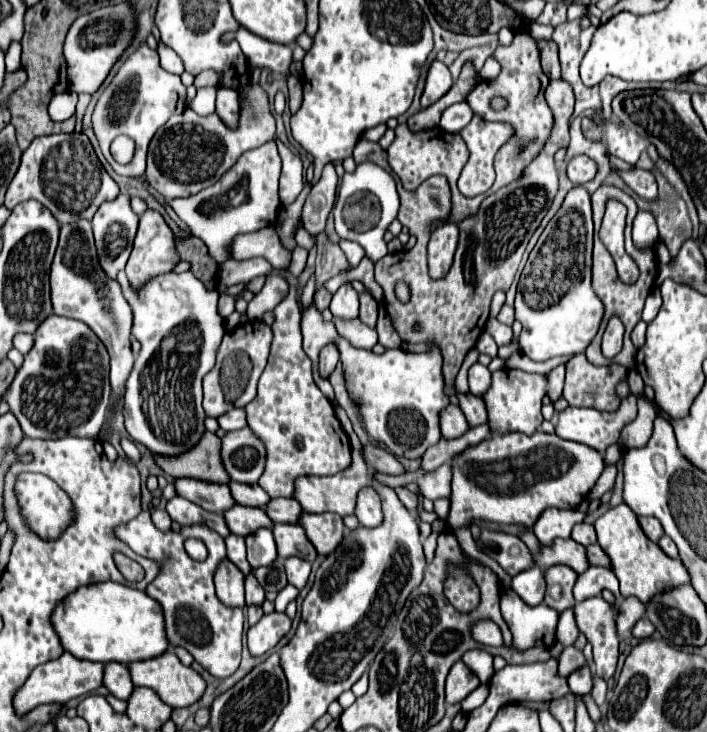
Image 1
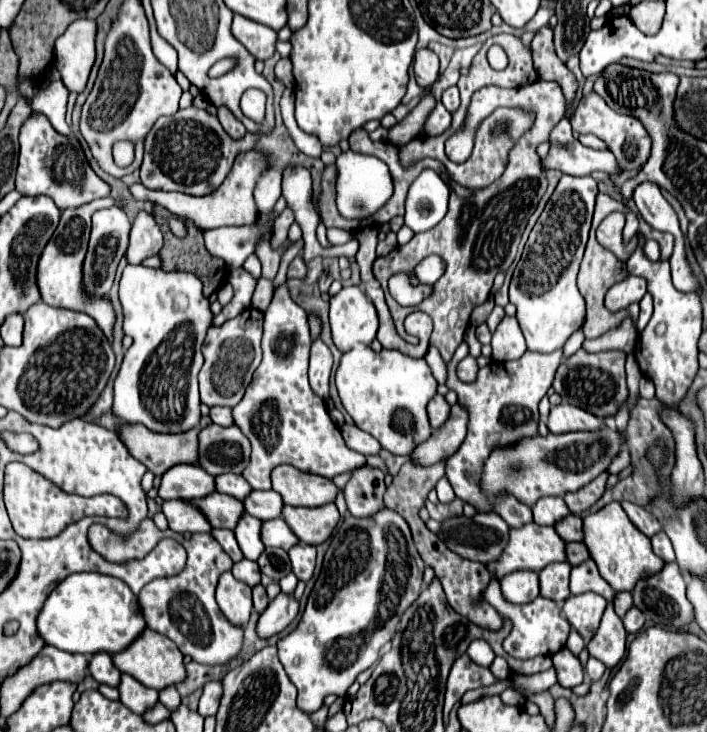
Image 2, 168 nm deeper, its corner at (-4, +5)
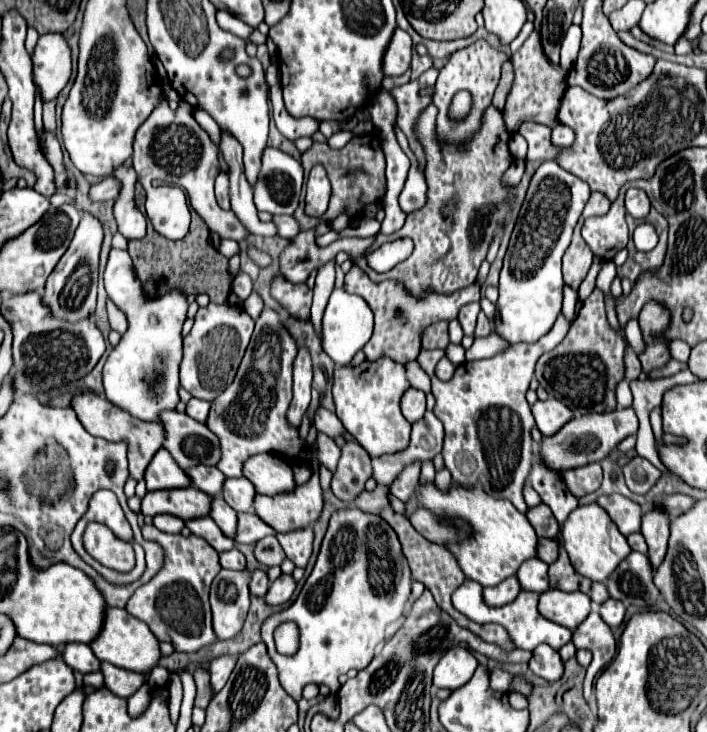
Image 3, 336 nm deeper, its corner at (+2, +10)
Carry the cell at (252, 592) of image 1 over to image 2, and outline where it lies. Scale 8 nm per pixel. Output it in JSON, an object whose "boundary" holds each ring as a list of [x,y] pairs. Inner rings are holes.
{"boundary":[[[242,559],[242,561],[234,563],[232,575],[234,575],[238,581],[248,583],[250,587],[254,587],[254,585],[260,583],[260,567],[258,567],[256,561],[250,561],[250,559]]]}

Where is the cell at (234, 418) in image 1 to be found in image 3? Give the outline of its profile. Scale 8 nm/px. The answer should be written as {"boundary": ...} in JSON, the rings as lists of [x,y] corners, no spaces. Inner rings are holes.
{"boundary":[[[192,398],[186,404],[186,414],[192,416],[194,420],[198,420],[198,422],[208,420],[208,410],[210,410],[210,402],[204,402],[204,400],[198,400],[198,398]]]}

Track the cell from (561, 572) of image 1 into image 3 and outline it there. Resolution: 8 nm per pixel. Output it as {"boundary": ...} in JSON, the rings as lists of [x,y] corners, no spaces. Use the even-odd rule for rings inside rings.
{"boundary":[[[532,558],[524,562],[518,570],[518,580],[522,590],[532,590],[532,592],[546,592],[550,588],[548,582],[548,564],[542,562],[540,558]]]}

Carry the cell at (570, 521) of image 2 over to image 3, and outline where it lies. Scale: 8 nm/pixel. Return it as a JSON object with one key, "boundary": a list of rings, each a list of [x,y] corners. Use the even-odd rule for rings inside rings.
{"boundary":[[[540,504],[536,508],[528,508],[526,516],[532,522],[532,526],[540,538],[556,538],[558,536],[560,524],[556,522],[556,518],[554,518],[552,510],[548,510],[548,506]]]}

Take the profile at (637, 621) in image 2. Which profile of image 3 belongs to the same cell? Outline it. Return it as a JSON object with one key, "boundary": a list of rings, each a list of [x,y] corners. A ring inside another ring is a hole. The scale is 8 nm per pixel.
{"boundary":[[[606,600],[602,606],[600,606],[600,616],[604,618],[604,622],[612,628],[618,628],[622,622],[624,622],[624,616],[626,616],[626,606],[622,602],[616,602],[616,600]]]}

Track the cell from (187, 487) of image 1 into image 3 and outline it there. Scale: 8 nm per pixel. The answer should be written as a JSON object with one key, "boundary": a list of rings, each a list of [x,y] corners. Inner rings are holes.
{"boundary":[[[160,450],[150,466],[146,468],[144,474],[146,480],[146,488],[152,490],[170,490],[170,488],[186,488],[190,486],[190,478],[184,470],[180,470],[180,466],[176,466],[174,458],[168,454],[168,450]]]}

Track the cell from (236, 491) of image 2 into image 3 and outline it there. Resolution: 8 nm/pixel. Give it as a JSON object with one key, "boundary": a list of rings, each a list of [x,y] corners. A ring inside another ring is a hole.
{"boundary":[[[204,464],[194,466],[188,470],[188,476],[190,476],[194,488],[198,488],[210,496],[222,494],[222,486],[224,486],[226,476],[216,466],[204,466]]]}

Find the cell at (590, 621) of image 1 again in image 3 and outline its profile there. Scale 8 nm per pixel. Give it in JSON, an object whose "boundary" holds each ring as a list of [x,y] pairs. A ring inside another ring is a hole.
{"boundary":[[[548,590],[540,596],[538,610],[544,618],[566,626],[568,630],[576,630],[584,618],[590,614],[592,600],[584,592],[564,592],[564,590]]]}

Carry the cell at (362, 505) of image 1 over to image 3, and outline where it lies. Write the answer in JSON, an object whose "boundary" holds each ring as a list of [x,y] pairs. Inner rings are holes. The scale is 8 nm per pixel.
{"boundary":[[[348,438],[342,446],[342,456],[332,478],[332,492],[344,504],[352,504],[360,492],[364,492],[366,480],[372,476],[372,458],[356,442]]]}

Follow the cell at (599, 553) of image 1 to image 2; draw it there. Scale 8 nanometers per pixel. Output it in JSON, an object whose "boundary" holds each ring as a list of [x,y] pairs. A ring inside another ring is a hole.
{"boundary":[[[566,543],[566,561],[570,565],[580,565],[582,561],[586,561],[590,555],[586,553],[584,543]]]}

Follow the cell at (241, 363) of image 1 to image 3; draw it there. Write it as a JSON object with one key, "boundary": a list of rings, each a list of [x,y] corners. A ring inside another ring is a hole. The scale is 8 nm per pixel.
{"boundary":[[[208,304],[206,308],[200,308],[190,334],[184,336],[184,360],[180,364],[182,388],[186,388],[194,398],[208,402],[216,400],[224,388],[232,384],[252,332],[254,318],[246,314],[242,304]]]}

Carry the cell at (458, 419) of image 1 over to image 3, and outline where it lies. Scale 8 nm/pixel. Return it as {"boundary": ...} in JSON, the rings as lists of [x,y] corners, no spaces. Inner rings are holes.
{"boundary":[[[410,388],[402,396],[400,406],[402,406],[402,414],[408,422],[418,422],[420,418],[424,418],[424,412],[426,412],[426,394],[422,390]]]}

